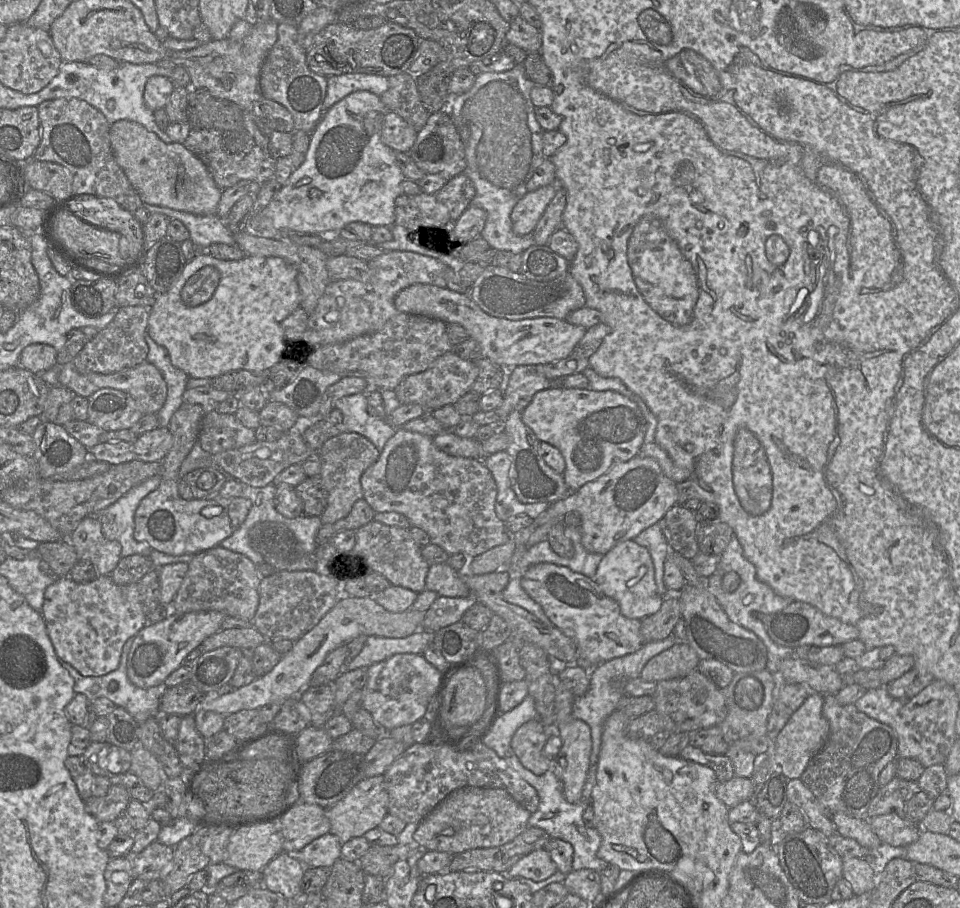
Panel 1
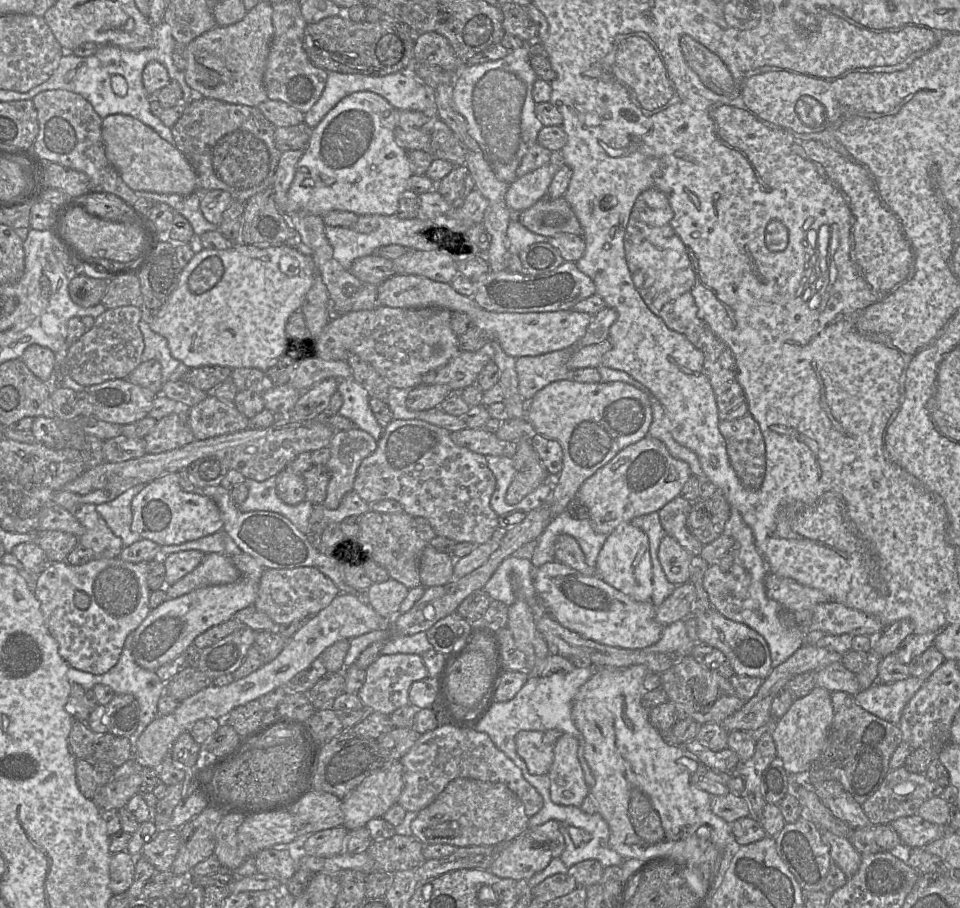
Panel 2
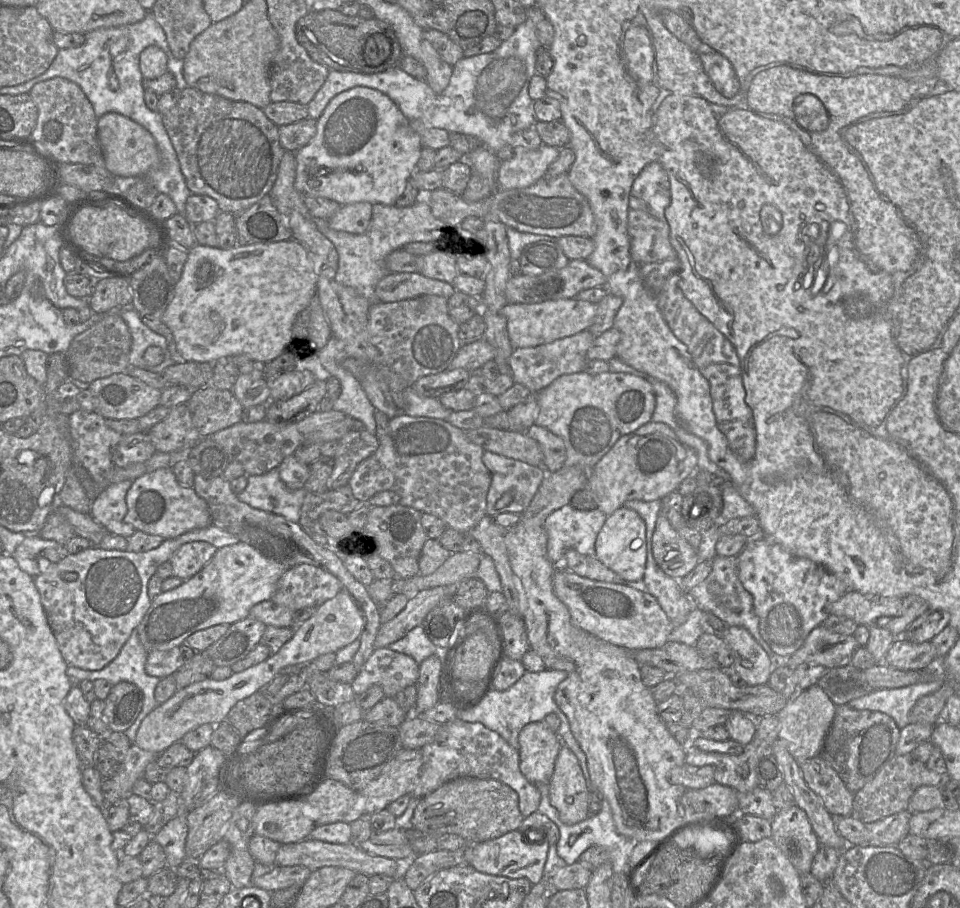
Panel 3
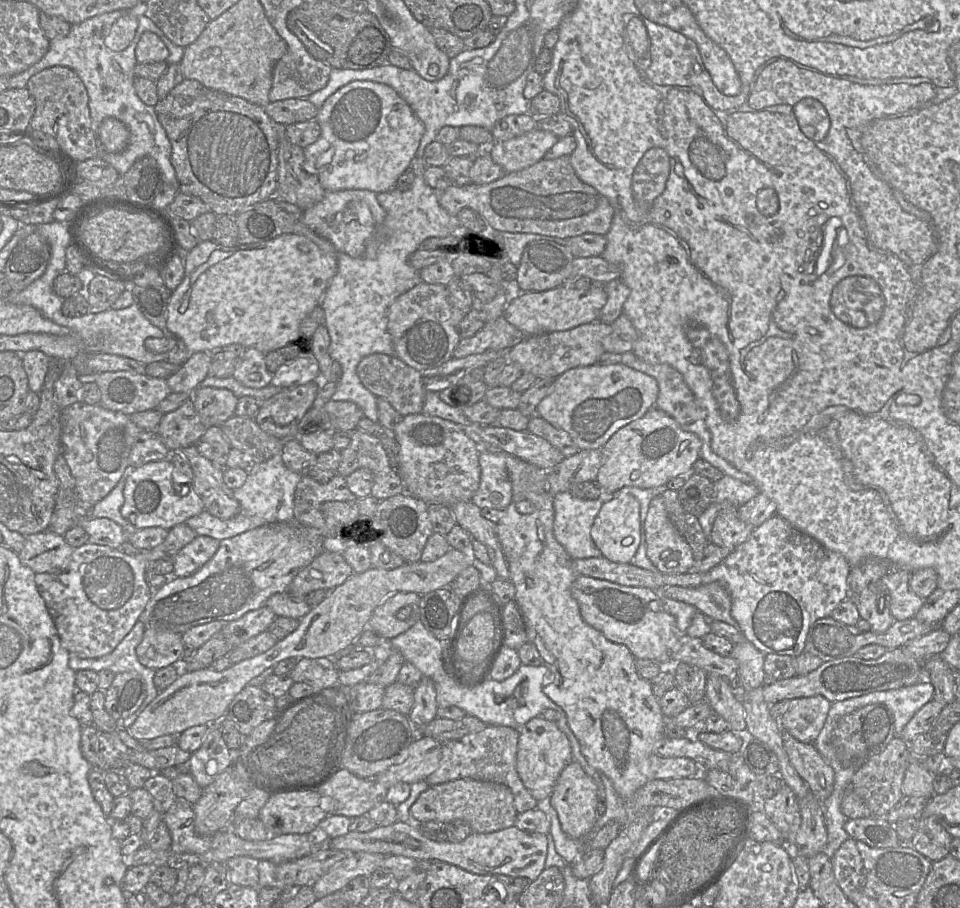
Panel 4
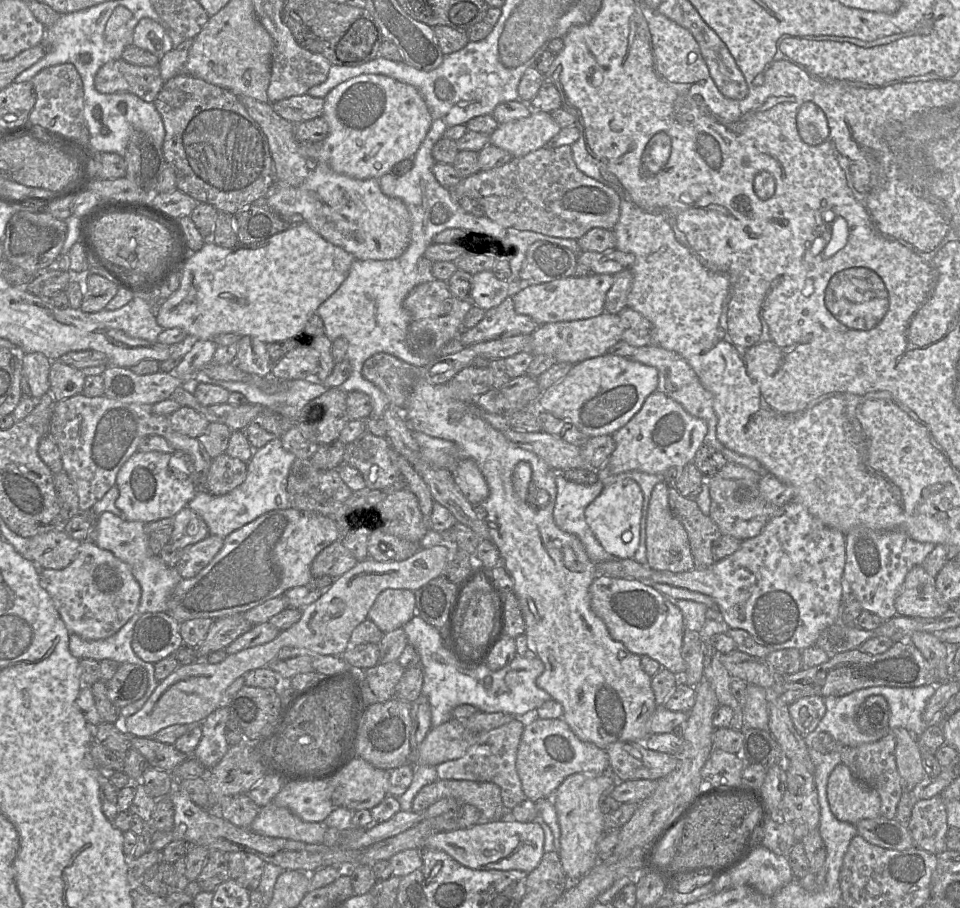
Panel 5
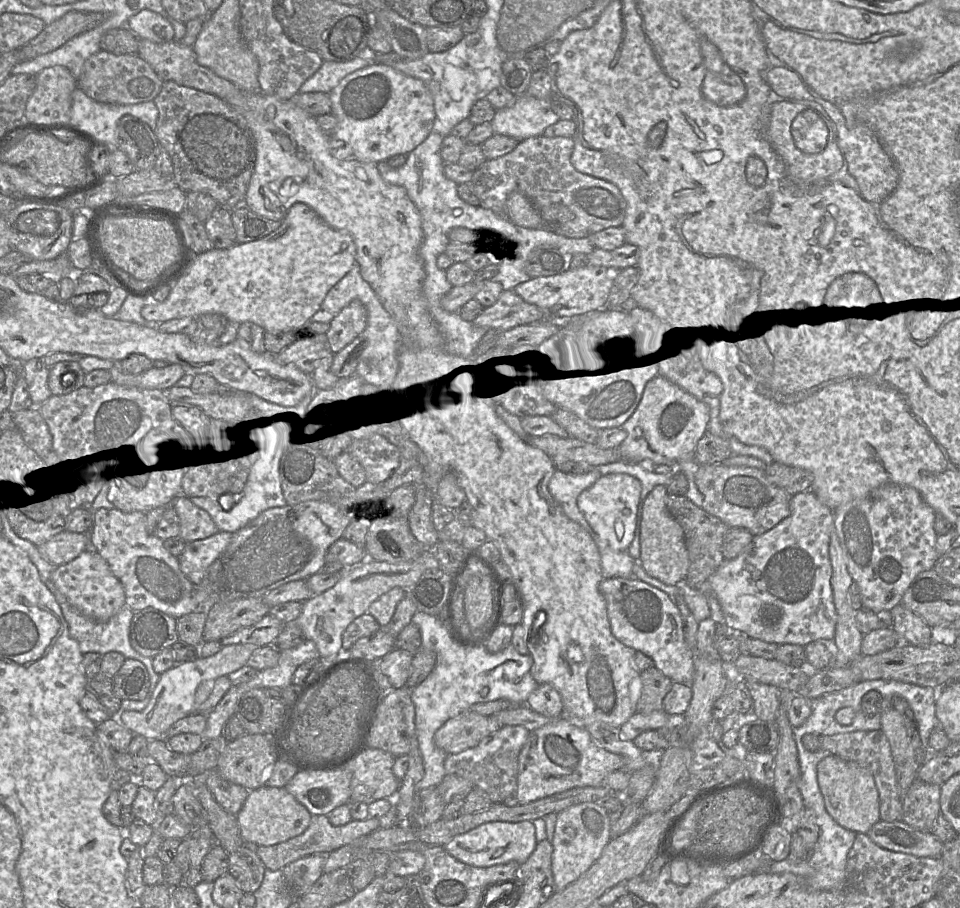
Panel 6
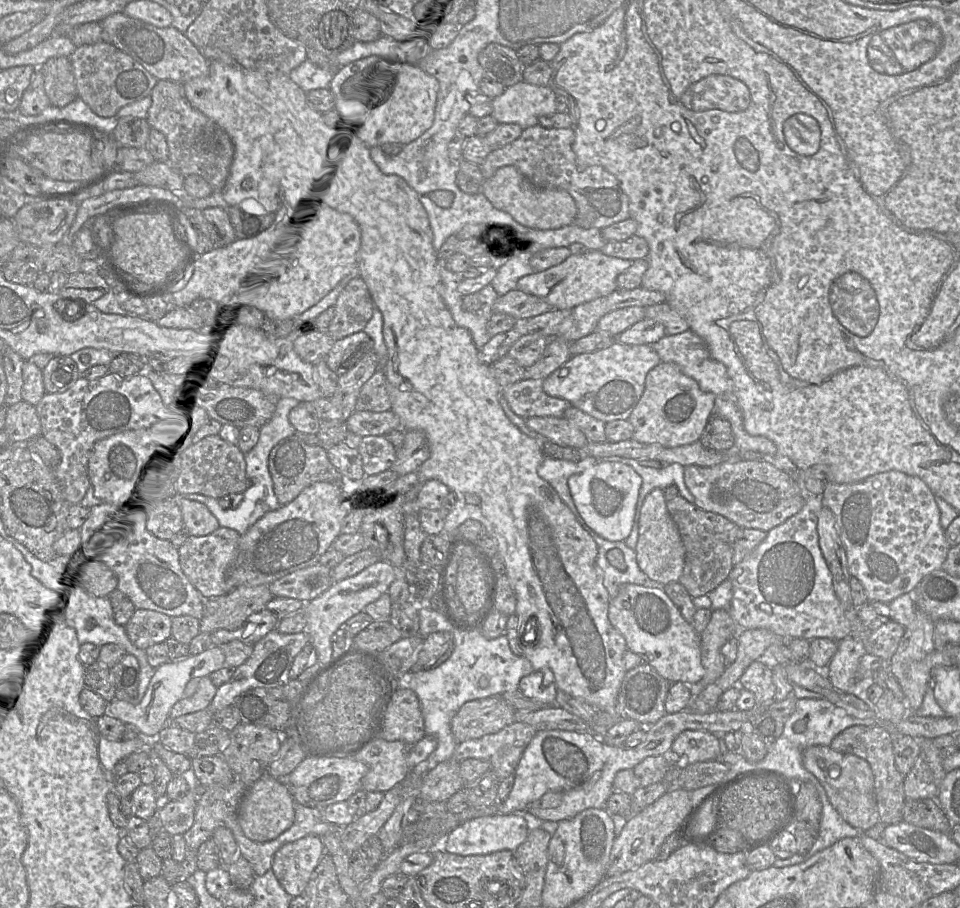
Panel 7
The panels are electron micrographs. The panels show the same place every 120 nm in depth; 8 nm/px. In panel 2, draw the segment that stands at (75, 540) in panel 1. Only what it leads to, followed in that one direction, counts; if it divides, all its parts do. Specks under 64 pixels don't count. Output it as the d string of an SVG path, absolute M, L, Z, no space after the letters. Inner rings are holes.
M82 504L69 511L85 528L85 533L79 538L79 544L91 549L96 559L112 559L120 556L124 548L120 537L116 536L107 526L105 520L96 511L94 504Z

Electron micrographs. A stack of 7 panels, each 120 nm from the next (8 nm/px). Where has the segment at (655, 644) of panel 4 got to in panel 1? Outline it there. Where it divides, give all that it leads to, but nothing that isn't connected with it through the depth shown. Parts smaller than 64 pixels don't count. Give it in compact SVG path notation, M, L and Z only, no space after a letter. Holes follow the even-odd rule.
M539 563L525 572L521 586L541 605L551 622L574 641L578 652L577 664L587 670L634 653L644 645L640 633L641 620L625 617L618 602L606 596L594 579L566 566Z

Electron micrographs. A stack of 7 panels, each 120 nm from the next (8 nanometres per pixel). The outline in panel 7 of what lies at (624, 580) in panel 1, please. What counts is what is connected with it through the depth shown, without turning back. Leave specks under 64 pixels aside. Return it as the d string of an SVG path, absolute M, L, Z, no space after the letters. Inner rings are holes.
M598 460L590 468L568 479L570 494L579 514L595 533L609 541L625 541L630 535L641 484L641 476L632 467L607 460Z

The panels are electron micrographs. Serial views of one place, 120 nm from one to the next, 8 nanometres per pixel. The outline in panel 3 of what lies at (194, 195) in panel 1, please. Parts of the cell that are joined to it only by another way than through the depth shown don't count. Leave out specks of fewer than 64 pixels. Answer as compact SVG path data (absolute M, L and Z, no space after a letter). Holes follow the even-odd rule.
M116 112L106 113L98 119L97 128L105 165L113 176L143 177L160 162L152 134L130 118Z

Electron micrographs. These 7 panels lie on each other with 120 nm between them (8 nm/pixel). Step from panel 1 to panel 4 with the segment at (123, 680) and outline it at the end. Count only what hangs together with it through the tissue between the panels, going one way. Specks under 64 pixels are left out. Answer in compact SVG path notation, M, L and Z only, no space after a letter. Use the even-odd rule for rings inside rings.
M138 620L131 631L123 638L117 647L109 654L96 659L83 659L75 654L69 654L69 667L75 672L79 670L110 670L114 674L136 672L146 682L147 695L140 707L130 716L121 721L120 726L126 730L135 722L141 712L156 698L160 692L154 684L154 669L142 665L136 654L136 647L141 643L146 627Z

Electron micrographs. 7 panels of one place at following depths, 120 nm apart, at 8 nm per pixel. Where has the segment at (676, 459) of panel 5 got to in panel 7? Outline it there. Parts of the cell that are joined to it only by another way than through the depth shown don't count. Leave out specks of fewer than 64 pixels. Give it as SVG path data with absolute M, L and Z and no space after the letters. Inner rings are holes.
M661 362L651 369L644 392L627 419L633 426L632 439L641 443L674 448L700 440L714 411L715 395L704 392L698 383L672 363Z

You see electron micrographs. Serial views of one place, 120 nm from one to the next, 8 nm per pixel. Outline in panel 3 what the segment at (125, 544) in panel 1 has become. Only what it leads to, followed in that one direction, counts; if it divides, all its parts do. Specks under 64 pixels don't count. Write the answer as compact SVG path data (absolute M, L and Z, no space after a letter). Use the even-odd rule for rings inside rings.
M123 481L109 485L93 501L91 517L112 534L128 538L136 529L124 522L127 514L126 495L132 481Z

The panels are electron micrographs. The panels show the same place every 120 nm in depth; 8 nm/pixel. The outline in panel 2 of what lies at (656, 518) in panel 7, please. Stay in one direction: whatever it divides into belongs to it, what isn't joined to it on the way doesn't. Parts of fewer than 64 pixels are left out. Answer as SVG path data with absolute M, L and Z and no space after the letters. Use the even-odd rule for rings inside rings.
M668 534L659 544L658 558L669 582L677 586L689 581L693 556Z

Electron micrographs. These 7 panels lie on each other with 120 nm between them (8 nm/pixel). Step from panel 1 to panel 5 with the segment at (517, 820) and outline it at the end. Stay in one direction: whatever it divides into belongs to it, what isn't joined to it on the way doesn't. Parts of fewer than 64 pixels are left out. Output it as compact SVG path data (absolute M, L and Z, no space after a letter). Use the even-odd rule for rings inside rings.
M437 779L424 786L415 796L412 811L422 812L442 798L452 797L460 804L471 804L481 812L481 821L496 821L510 817L504 806L501 789L491 782Z

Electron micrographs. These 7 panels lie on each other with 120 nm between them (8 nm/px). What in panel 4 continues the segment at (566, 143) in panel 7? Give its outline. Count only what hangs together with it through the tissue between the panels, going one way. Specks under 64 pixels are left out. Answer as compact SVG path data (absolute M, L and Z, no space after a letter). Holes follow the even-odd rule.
M570 156L543 158L523 170L505 173L488 184L450 185L438 192L438 201L451 216L457 216L463 208L476 211L495 232L534 233L559 238L588 233L606 235L613 218L608 199L578 178Z

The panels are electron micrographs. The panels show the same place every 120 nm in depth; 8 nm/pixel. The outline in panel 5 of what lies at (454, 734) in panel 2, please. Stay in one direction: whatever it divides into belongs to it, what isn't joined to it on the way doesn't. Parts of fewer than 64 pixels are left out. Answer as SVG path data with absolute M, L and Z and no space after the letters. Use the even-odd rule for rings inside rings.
M514 718L509 723L479 734L477 741L462 757L445 761L436 766L437 777L439 779L495 783L501 789L504 806L511 811L515 806L527 799L516 770L517 752L526 720L523 718Z

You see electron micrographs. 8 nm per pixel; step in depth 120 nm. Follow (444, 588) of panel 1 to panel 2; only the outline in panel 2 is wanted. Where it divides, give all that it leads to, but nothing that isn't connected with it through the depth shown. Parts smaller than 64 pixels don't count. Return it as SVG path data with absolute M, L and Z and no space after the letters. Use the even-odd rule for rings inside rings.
M426 544L420 561L420 580L423 587L442 586L453 578L454 557Z

